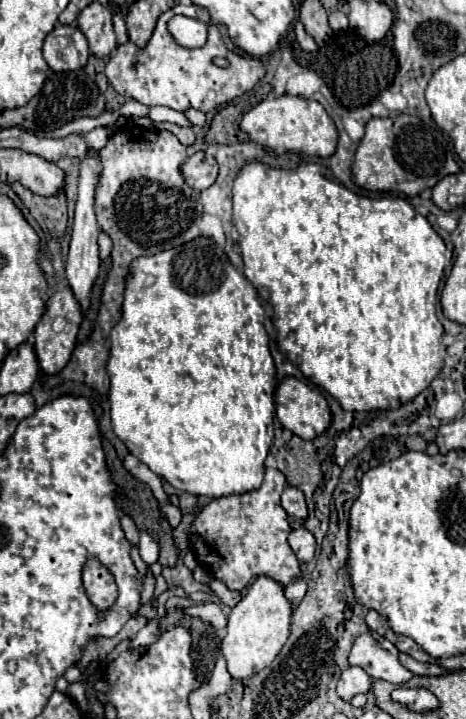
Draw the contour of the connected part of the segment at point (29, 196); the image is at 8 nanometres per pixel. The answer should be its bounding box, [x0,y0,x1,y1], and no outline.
[11,182,67,236]

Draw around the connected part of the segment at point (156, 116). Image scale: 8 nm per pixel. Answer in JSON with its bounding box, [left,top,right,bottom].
[149,106,191,126]

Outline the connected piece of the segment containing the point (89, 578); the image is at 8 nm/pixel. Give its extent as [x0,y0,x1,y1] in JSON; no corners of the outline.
[83,558,117,610]

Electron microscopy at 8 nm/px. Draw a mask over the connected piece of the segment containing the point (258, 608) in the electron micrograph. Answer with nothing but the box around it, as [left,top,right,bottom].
[219,576,291,680]

